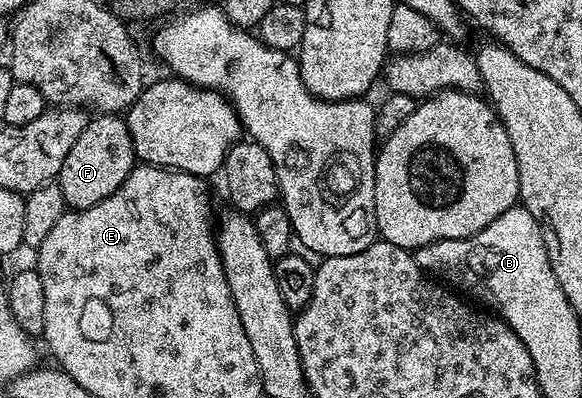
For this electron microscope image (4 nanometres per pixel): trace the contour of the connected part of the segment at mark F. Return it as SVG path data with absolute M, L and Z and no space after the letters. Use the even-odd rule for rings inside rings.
M99 113L91 117L76 143L64 158L56 177L69 209L78 211L94 206L114 193L136 166L137 156L125 119L117 113Z

